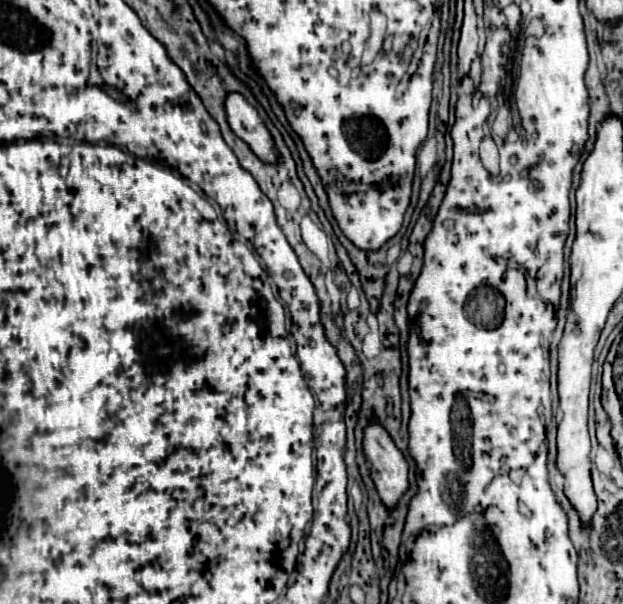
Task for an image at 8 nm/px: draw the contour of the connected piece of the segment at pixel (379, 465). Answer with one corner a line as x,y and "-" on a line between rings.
377,421
365,429
363,449
367,461
371,461
371,479
379,497
383,505
393,511
409,489
409,463

